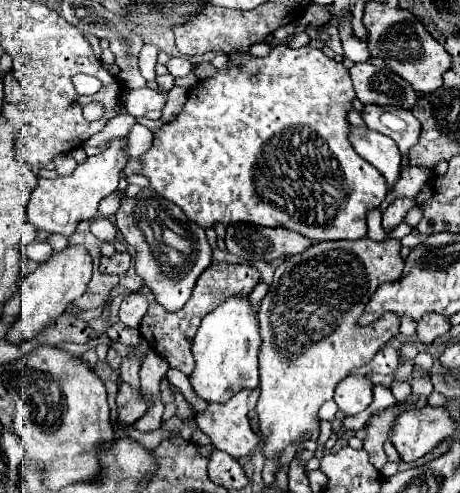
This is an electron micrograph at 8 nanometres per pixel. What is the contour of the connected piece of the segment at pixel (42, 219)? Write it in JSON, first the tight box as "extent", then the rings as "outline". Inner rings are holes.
{"extent":[29,138,127,236],"outline":[[[113,138],[107,148],[93,158],[87,158],[85,164],[77,166],[71,176],[57,176],[55,180],[37,178],[37,188],[31,192],[29,200],[29,222],[35,224],[39,230],[47,230],[53,234],[71,236],[81,220],[97,218],[97,206],[101,198],[113,194],[119,184],[119,172],[127,164],[127,144],[119,138]]]}

